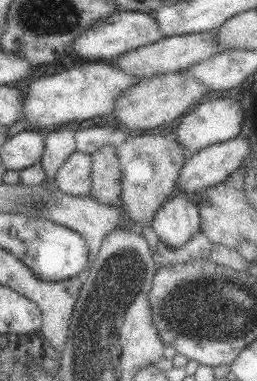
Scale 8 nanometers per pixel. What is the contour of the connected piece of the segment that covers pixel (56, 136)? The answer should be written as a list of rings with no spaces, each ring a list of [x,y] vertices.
[[[60,129],[52,133],[44,131],[44,138],[44,153],[38,163],[44,171],[44,182],[49,182],[55,179],[56,171],[68,156],[75,152],[74,131],[70,129]]]

